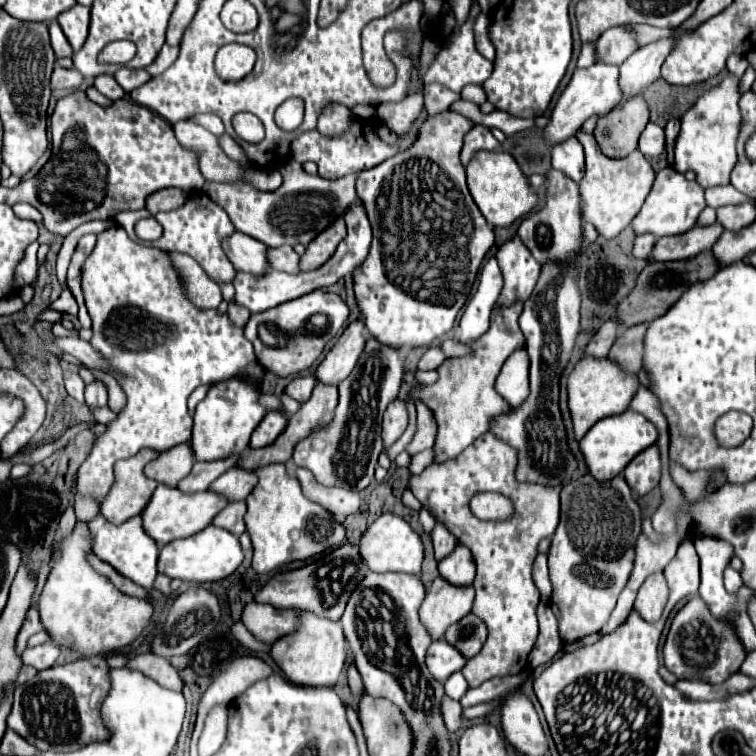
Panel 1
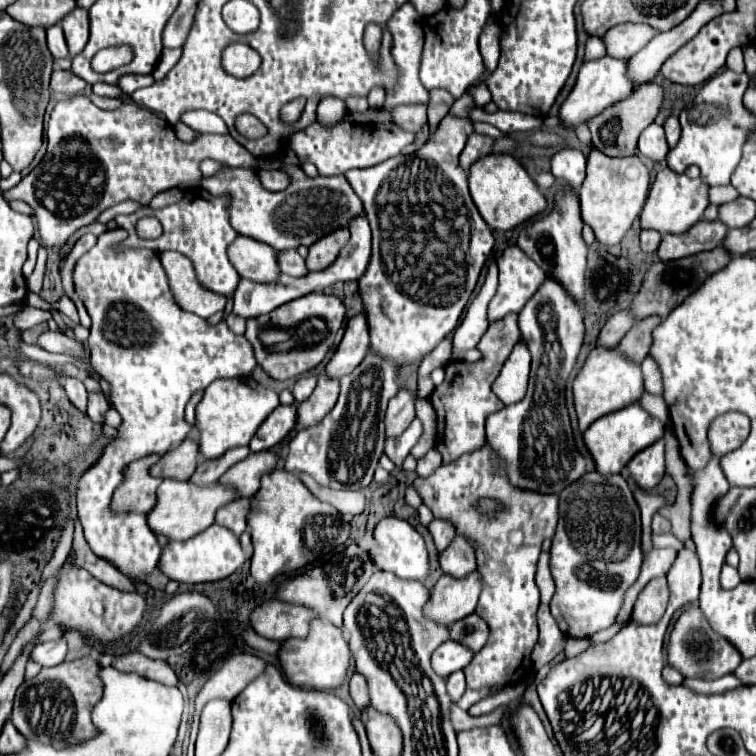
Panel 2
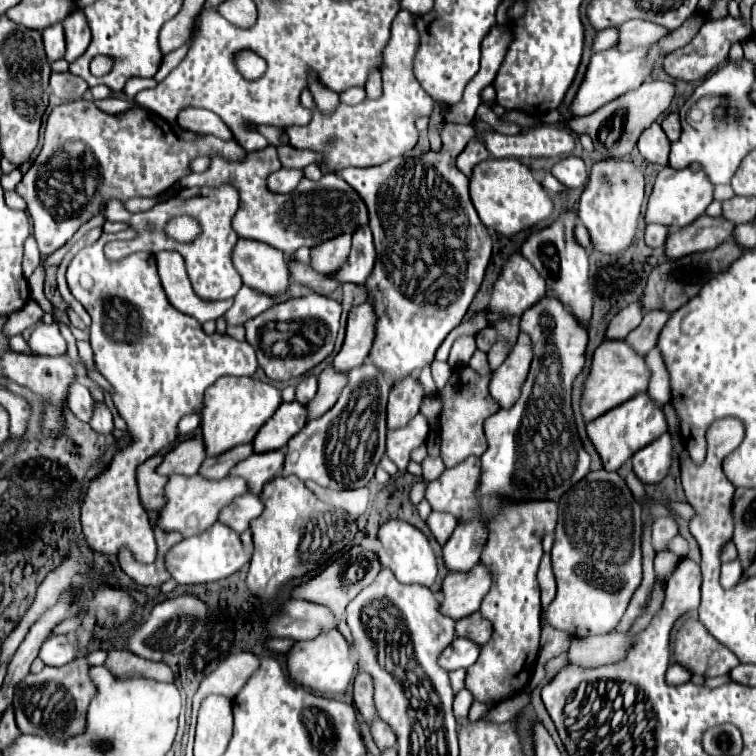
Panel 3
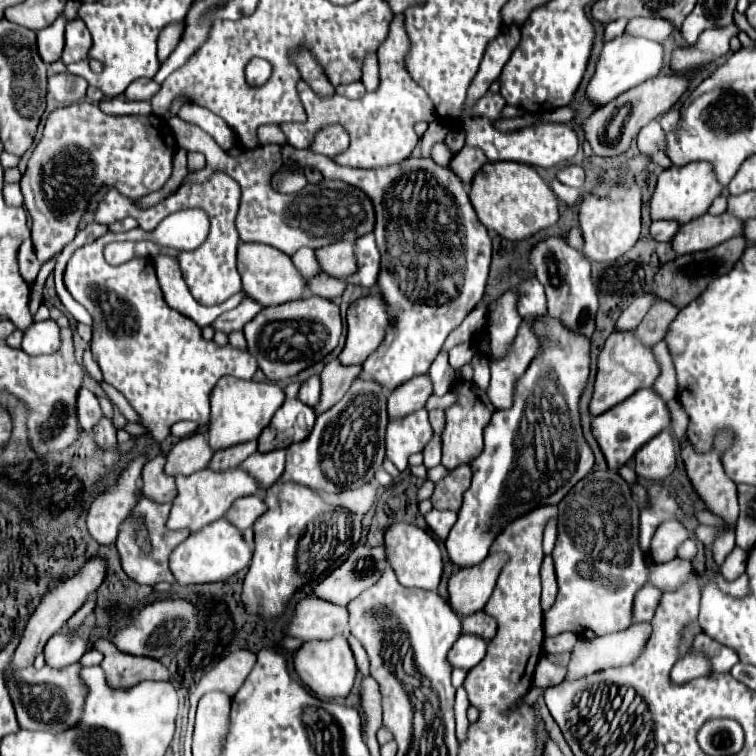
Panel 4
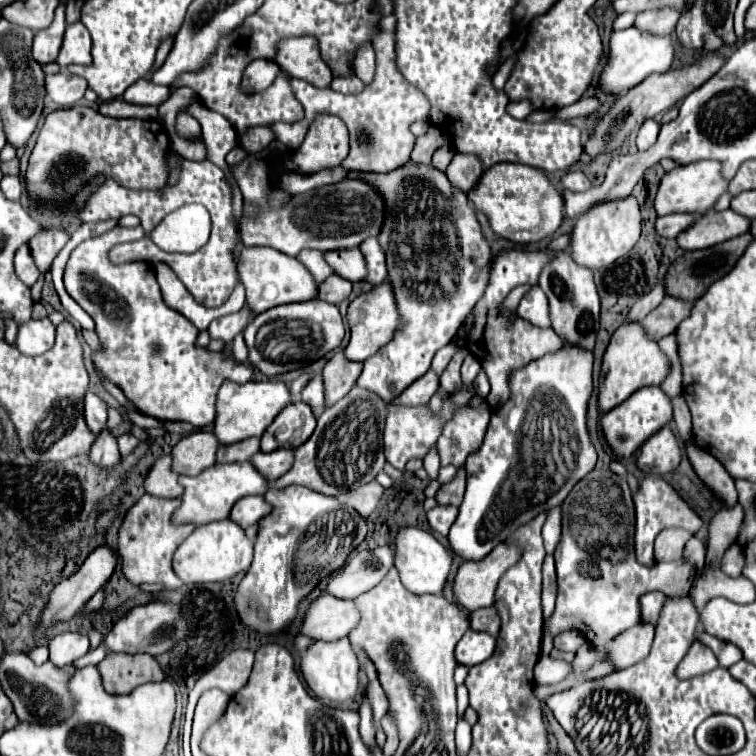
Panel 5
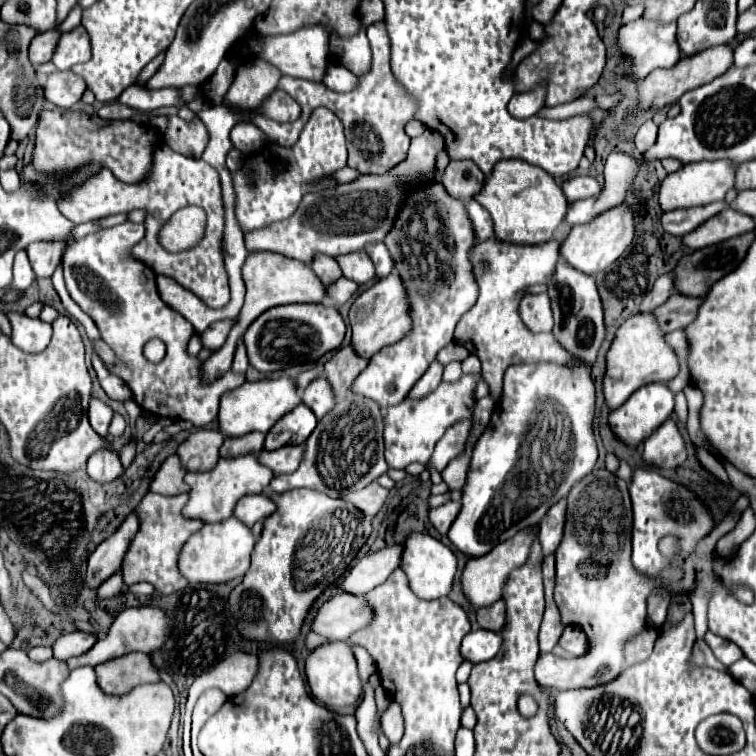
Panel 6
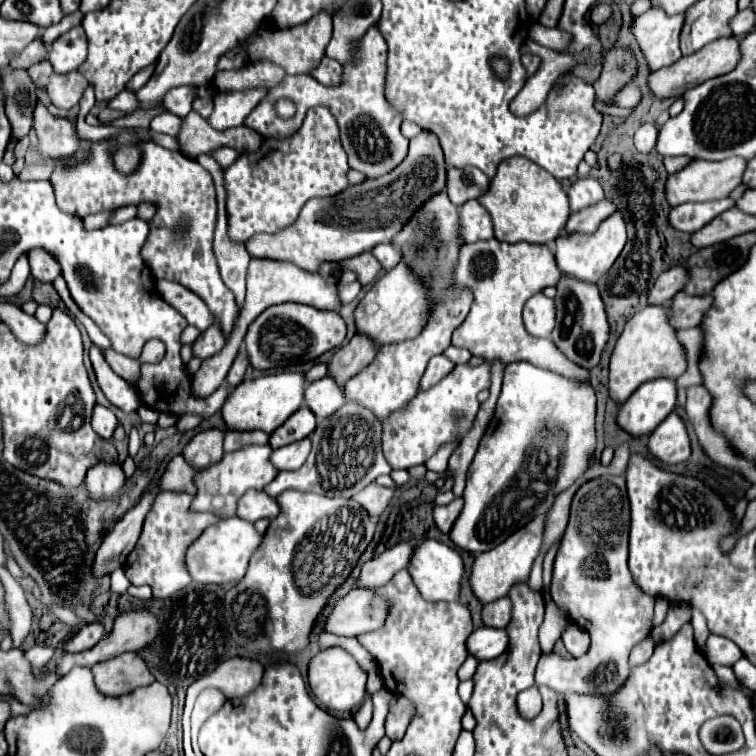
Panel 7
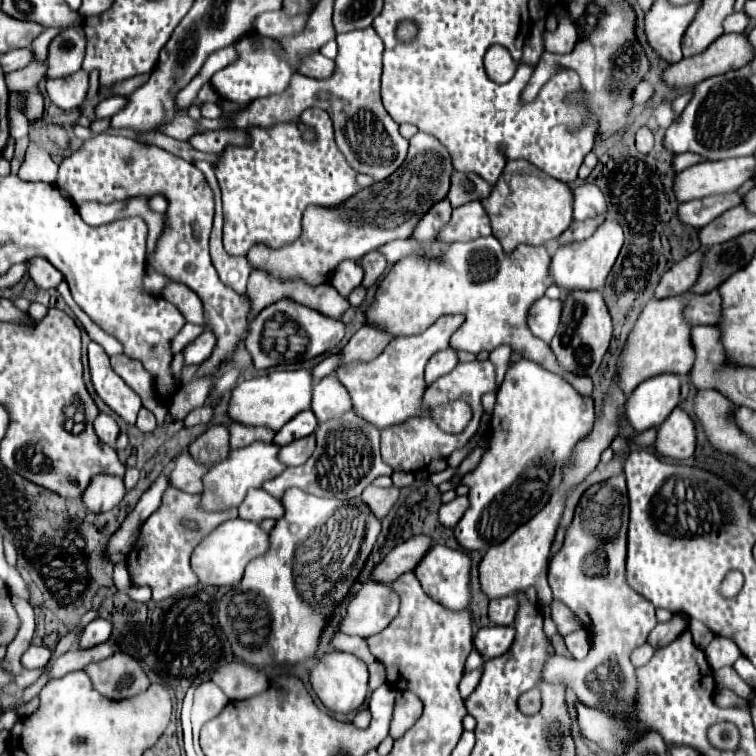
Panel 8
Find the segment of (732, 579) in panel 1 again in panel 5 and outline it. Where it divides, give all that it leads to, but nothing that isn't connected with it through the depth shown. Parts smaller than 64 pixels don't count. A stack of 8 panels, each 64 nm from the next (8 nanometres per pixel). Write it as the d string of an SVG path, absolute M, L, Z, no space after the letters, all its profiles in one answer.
M732 544L732 548L722 558L722 570L728 576L736 578L742 574L742 566L744 566L744 550L740 544Z

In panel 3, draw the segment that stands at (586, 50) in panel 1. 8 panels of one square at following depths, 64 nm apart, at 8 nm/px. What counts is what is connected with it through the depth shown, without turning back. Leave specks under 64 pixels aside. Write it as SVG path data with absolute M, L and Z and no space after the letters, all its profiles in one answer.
M610 28L610 30L602 30L596 34L594 42L592 42L592 52L602 52L602 50L608 50L616 44L616 38L618 36L618 30L616 28Z

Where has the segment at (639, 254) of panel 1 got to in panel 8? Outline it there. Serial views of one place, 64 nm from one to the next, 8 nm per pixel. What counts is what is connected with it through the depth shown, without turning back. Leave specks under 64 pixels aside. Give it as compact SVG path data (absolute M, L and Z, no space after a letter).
M736 192L722 194L722 196L710 196L700 200L690 200L678 206L678 220L692 228L704 228L714 218L718 218L722 212L742 204L742 198Z

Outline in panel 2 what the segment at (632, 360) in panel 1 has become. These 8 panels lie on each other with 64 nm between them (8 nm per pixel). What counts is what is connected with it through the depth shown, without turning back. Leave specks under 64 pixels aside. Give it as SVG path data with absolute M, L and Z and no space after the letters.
M650 316L650 318L636 322L616 346L618 352L622 352L624 356L630 356L630 360L636 364L642 364L642 360L648 356L652 330L654 326L658 326L658 322L660 322L658 316Z

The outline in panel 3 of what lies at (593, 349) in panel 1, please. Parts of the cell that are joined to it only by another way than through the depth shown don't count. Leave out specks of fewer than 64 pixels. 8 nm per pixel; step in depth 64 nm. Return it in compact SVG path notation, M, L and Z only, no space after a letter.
M634 302L630 306L626 306L624 310L620 310L608 324L606 328L606 340L624 340L628 336L630 330L634 330L638 324L642 322L642 310L640 304Z

